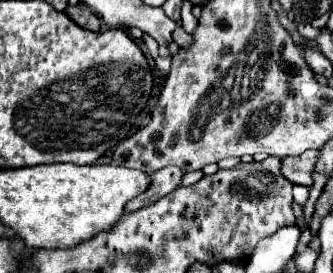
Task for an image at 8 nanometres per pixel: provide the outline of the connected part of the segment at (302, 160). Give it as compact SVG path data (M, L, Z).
M305 151L297 157L283 157L281 173L295 185L309 185L309 169L313 169L313 161L317 161L315 151Z

